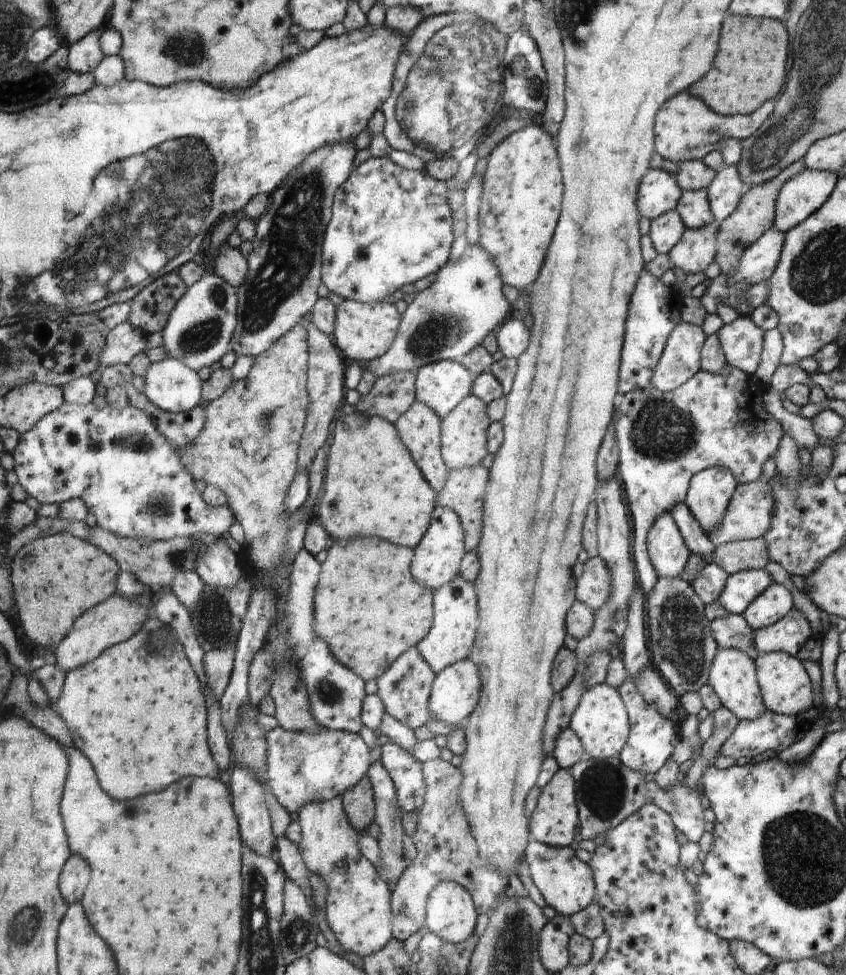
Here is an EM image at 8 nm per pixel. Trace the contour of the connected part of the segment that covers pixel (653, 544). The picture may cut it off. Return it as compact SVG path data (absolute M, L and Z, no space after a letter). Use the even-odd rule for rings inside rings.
M669 512L658 517L649 530L648 546L650 562L653 562L659 579L678 578L680 573L684 573L692 556L681 530L678 530L678 525Z

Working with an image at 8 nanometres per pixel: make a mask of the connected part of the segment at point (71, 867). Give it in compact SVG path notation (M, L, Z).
M73 854L61 876L61 889L70 905L84 900L90 880L92 880L92 868L88 860L78 854Z

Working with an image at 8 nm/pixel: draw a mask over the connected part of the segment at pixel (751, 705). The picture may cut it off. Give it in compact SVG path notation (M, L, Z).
M736 648L719 649L708 672L708 683L715 690L722 704L738 718L738 720L754 720L766 712L761 688L757 682L756 662L748 654Z

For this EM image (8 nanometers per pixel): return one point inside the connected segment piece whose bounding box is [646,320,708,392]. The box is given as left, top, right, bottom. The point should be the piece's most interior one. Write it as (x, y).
(681, 360)

